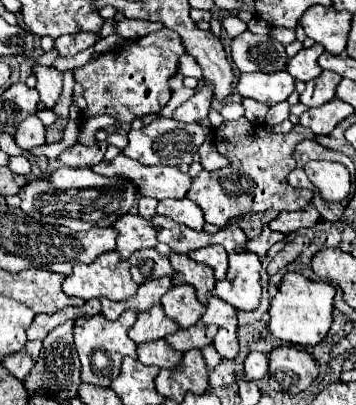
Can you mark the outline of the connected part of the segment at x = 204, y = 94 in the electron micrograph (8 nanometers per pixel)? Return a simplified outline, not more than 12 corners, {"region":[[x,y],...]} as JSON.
{"region":[[207,83],[189,101],[175,109],[179,123],[207,119],[211,89]]}

